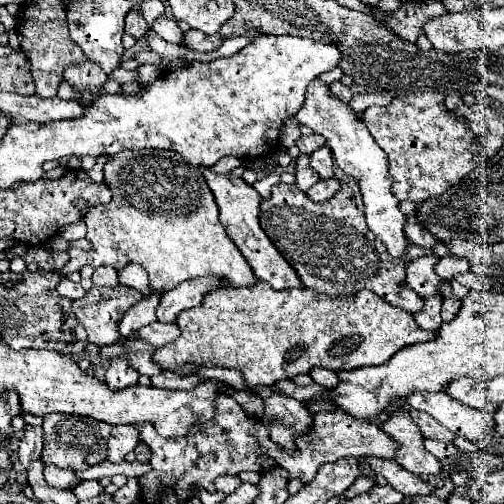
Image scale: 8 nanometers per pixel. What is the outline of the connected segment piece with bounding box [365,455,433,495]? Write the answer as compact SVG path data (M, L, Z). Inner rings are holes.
M369 455L369 457L365 457L365 461L367 461L367 465L375 471L375 473L379 473L379 475L383 475L399 493L403 493L403 495L429 495L429 493L433 493L433 487L427 483L427 481L423 481L421 477L417 479L413 473L407 473L397 461L393 461L393 459L379 459L379 457L373 457L373 455Z

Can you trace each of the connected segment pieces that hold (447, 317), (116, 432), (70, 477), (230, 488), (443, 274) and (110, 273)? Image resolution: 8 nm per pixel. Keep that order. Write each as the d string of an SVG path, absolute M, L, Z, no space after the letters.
M445 299L443 301L443 309L441 309L441 317L443 321L451 321L457 313L459 313L459 307L461 307L461 301L459 299Z
M117 425L111 429L109 437L109 451L107 451L107 461L111 463L121 463L127 453L135 451L139 443L139 431L135 425Z
M49 465L43 467L43 477L45 477L45 481L47 481L51 487L57 487L57 489L67 489L67 487L79 483L73 471L63 471L63 469L57 469L57 467L53 467L53 465L51 465L51 467L49 467Z
M221 475L219 479L215 479L215 487L217 487L219 491L223 491L225 495L233 493L239 485L241 485L241 479L239 479L237 475Z
M445 255L439 259L439 263L435 265L435 273L441 279L453 279L459 273L467 273L469 271L469 261L461 259L461 257L453 257L453 255Z
M97 267L93 273L93 283L101 285L101 287L115 287L115 285L119 285L117 271L111 267Z

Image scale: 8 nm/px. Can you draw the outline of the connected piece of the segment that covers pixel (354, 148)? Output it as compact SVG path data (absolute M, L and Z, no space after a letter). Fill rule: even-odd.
M319 79L311 81L311 85L307 87L305 103L303 103L303 107L299 109L299 113L295 117L297 117L299 123L305 123L315 133L319 133L319 135L323 135L327 139L327 145L331 147L333 157L335 157L335 165L343 173L355 177L359 181L359 185L361 185L363 203L365 203L365 217L367 217L369 229L387 245L387 251L393 257L403 255L407 245L409 245L409 241L407 241L407 237L403 233L405 215L399 211L399 201L391 193L393 179L389 175L387 155L383 153L383 149L379 149L379 145L371 137L371 133L363 125L363 121L355 119L355 113L353 113L353 109L349 105L345 105L337 97L329 95L329 87L323 85Z

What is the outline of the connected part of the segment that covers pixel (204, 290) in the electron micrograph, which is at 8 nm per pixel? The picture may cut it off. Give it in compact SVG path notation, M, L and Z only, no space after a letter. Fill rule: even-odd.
M197 277L183 281L175 289L167 291L157 307L159 321L175 321L183 309L191 309L201 305L203 297L213 289L223 287L223 277Z

